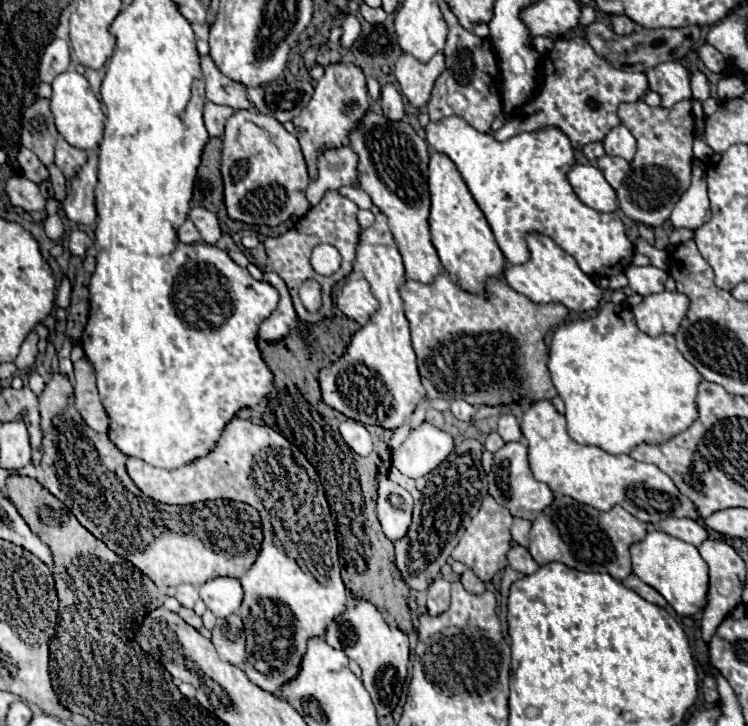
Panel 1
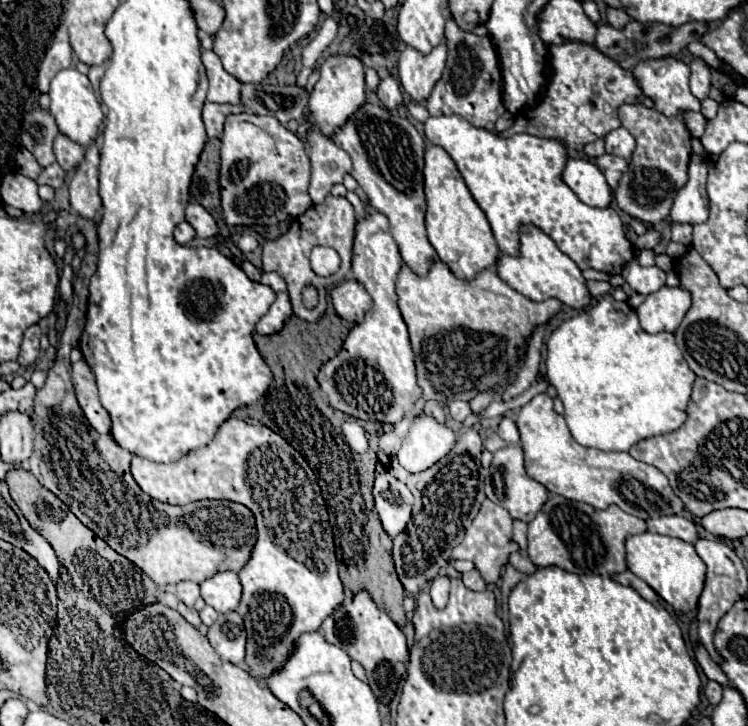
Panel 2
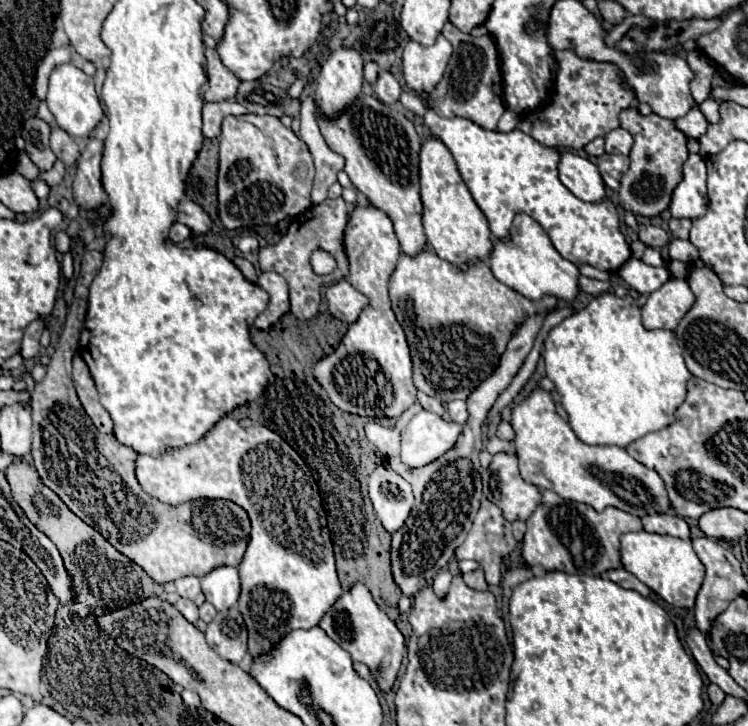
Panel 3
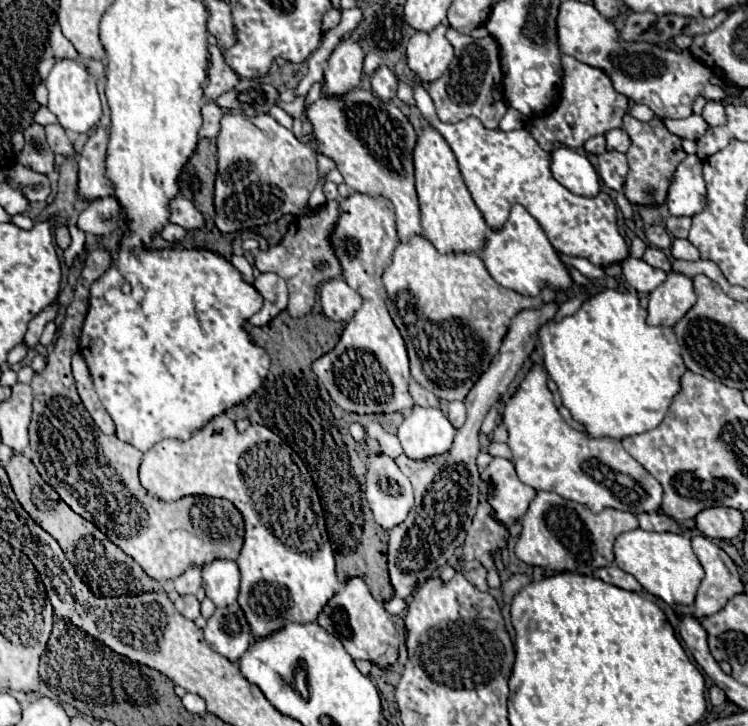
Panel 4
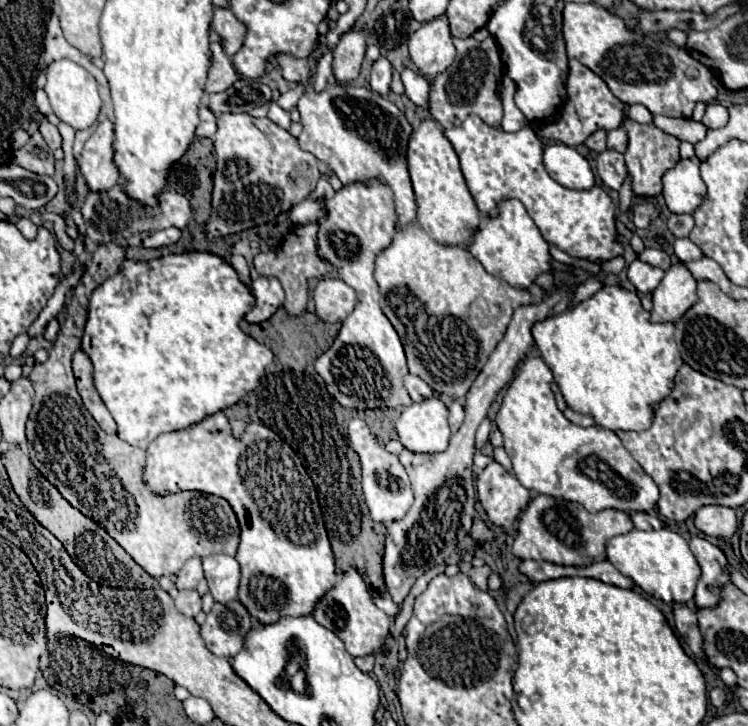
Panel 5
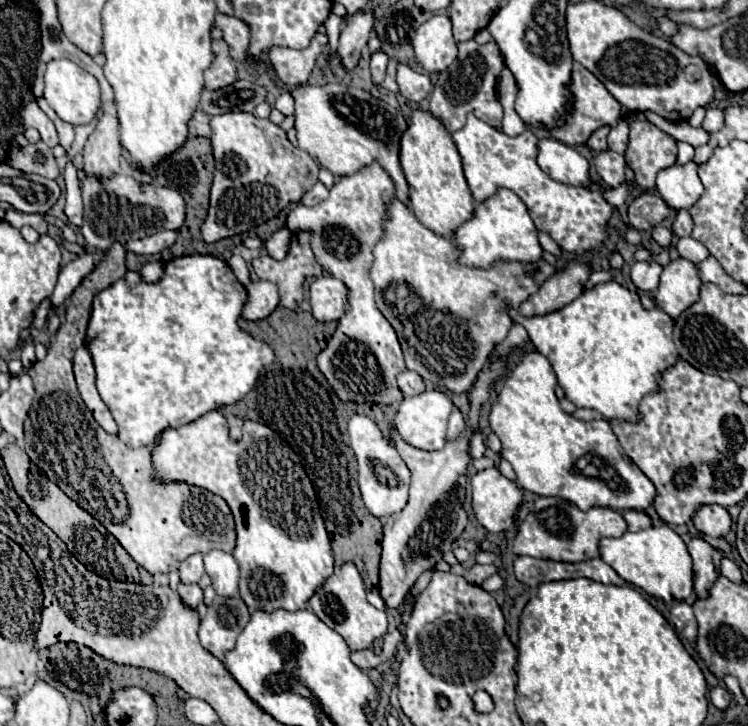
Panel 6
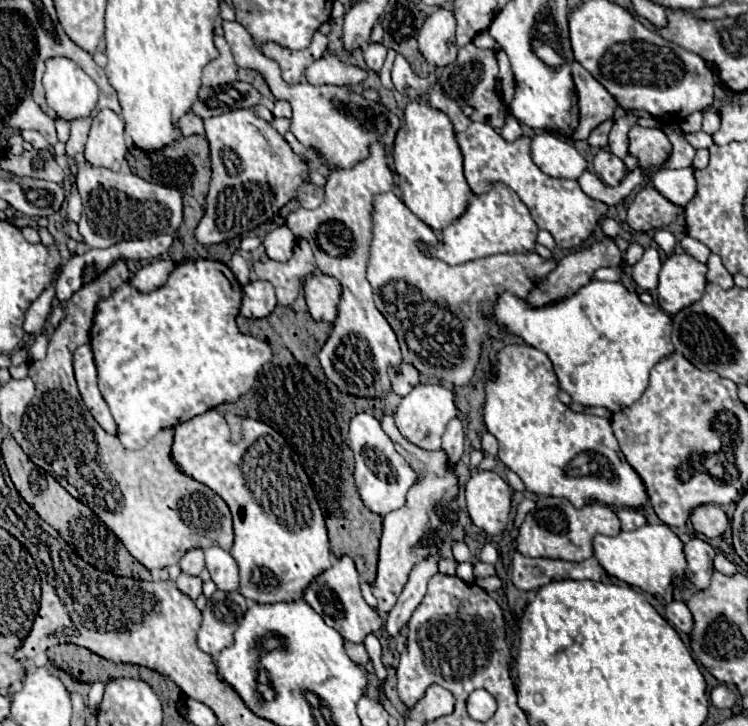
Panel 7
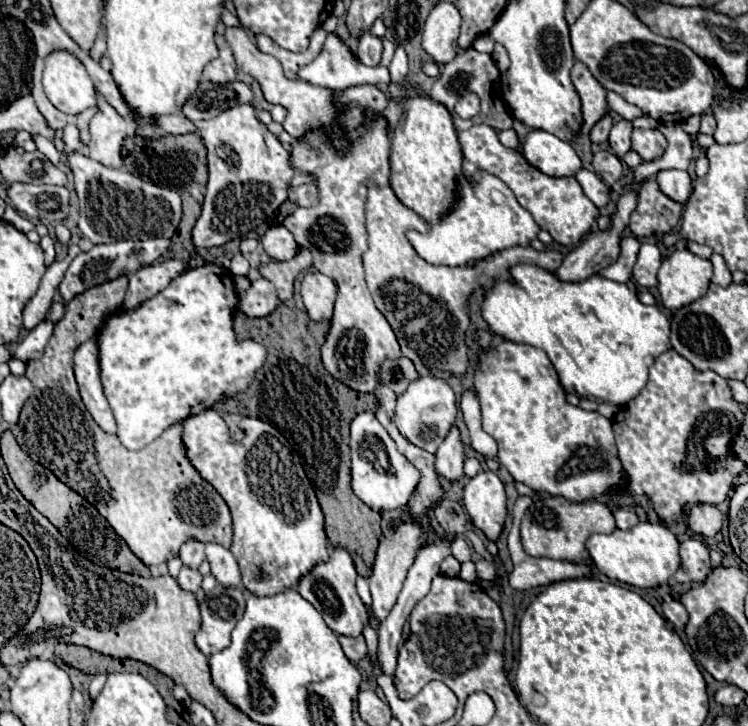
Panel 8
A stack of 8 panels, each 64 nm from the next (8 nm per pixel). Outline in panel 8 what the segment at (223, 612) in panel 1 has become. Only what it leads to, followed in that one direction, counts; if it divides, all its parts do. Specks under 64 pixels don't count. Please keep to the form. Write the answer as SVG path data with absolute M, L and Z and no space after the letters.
M210 542L210 544L206 544L206 556L212 566L212 574L216 576L216 580L220 584L242 588L242 576L240 576L238 562L228 548L224 548L216 542Z

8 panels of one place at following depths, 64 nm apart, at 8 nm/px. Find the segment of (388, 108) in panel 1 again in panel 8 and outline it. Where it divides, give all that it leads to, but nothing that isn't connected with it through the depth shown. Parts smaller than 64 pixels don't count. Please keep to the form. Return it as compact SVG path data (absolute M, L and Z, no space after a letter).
M362 32L358 36L356 56L366 66L378 66L380 64L380 56L382 56L382 42L380 42L380 38L372 36L370 32Z

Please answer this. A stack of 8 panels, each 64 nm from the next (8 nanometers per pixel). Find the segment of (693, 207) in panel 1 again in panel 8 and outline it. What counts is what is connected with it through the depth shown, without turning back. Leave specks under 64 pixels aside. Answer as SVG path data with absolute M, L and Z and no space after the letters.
M662 170L658 172L660 190L676 202L686 202L692 190L692 180L684 170Z

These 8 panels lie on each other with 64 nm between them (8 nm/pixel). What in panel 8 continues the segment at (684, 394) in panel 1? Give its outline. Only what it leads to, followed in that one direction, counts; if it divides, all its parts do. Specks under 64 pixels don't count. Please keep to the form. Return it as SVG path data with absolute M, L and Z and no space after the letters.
M516 264L510 268L510 280L494 278L492 288L484 294L480 304L480 316L494 334L516 344L530 344L544 350L554 364L564 390L598 404L610 402L622 406L632 400L632 396L644 388L648 368L670 348L670 322L664 312L658 306L642 304L638 294L626 284L612 282L600 274L582 282L562 282L554 272L540 266Z

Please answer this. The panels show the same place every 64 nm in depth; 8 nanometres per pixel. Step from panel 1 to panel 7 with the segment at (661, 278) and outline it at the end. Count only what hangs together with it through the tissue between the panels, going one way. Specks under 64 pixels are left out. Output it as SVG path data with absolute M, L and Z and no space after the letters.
M654 246L644 250L644 256L632 266L634 282L644 290L654 290L658 286L658 272L660 272L660 256Z

